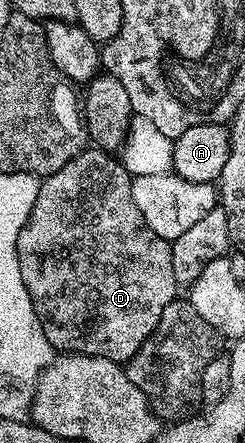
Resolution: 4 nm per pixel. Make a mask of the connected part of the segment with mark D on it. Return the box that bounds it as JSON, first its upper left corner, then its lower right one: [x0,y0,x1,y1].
[17,146,177,365]

